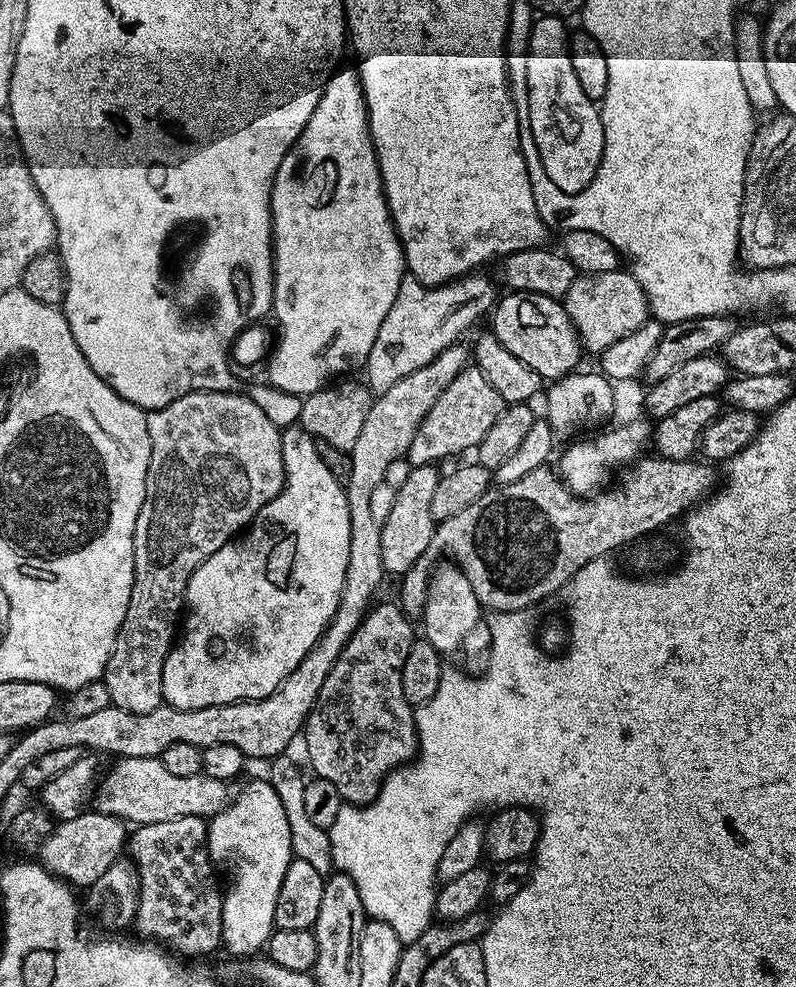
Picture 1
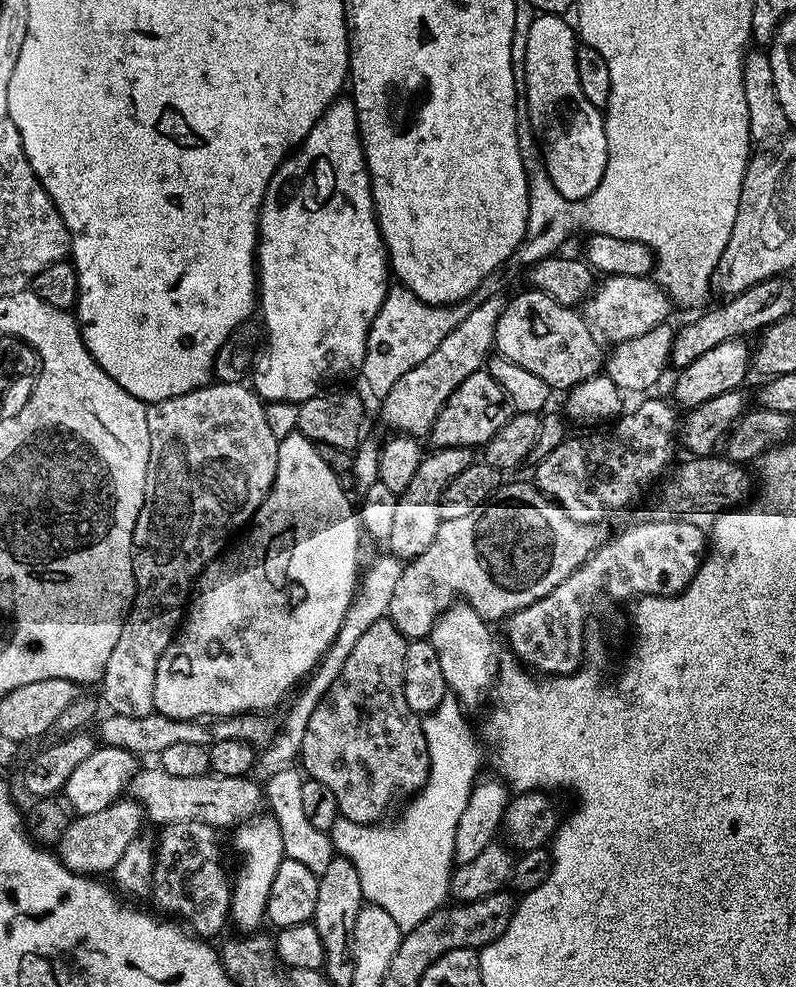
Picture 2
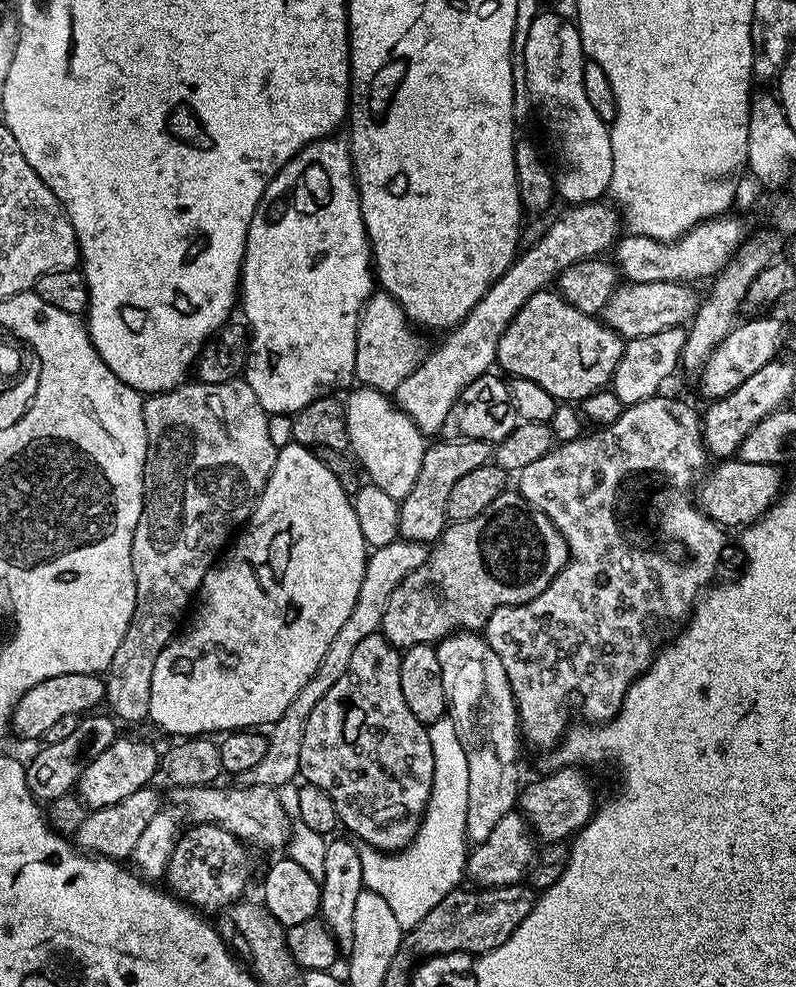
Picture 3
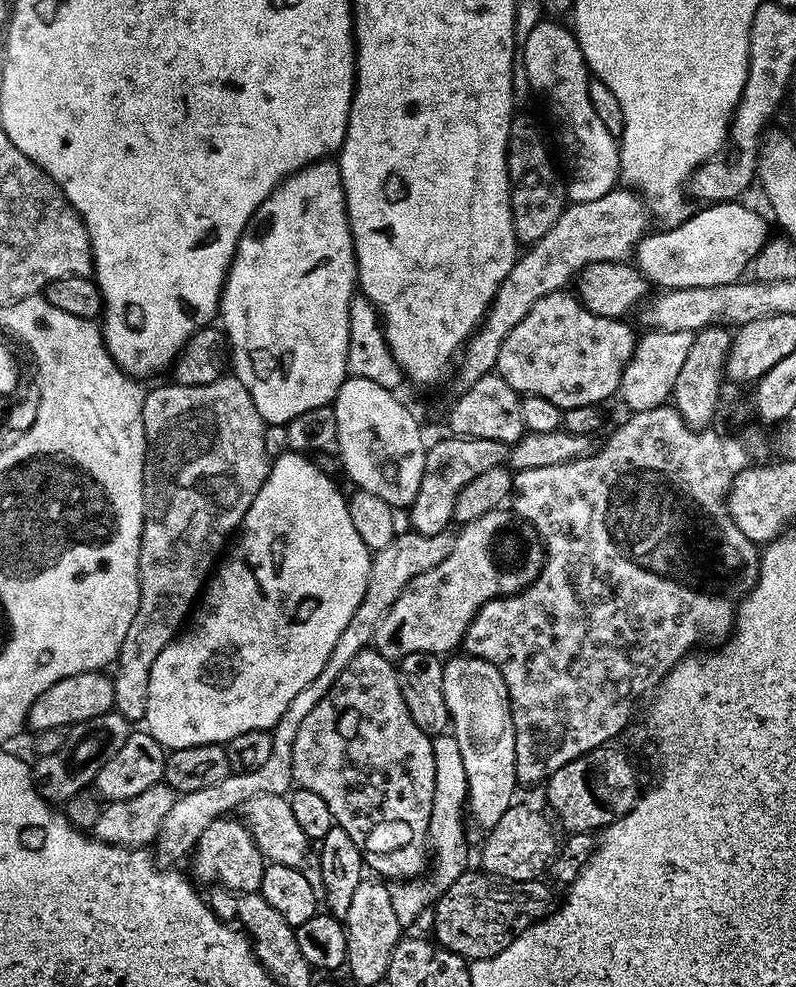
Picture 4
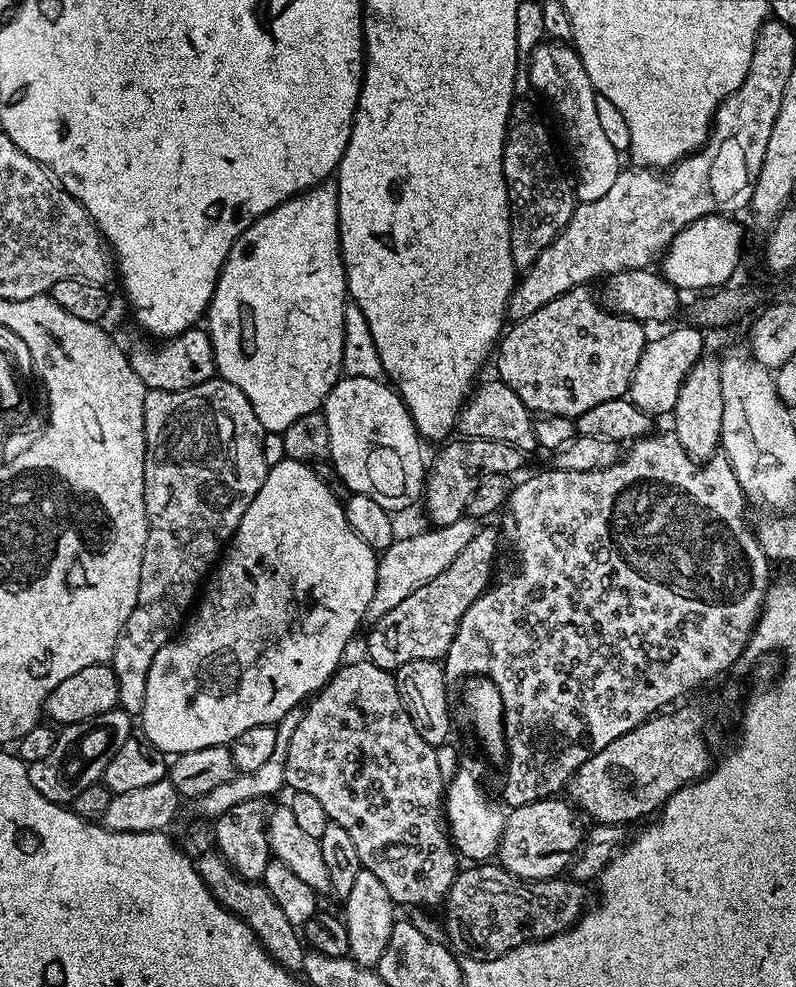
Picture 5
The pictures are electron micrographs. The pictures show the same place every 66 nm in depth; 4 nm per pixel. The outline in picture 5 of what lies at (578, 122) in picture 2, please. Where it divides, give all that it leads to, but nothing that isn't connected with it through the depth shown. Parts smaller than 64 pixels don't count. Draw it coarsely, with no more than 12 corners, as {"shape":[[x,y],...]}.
{"shape":[[571,43],[527,57],[576,167],[577,201],[614,186],[622,156],[598,123],[598,93]]}

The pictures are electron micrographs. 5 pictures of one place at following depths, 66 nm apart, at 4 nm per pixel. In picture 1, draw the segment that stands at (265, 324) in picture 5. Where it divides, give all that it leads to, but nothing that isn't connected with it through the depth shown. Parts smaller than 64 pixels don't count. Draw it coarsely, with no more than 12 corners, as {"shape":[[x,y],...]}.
{"shape":[[355,67],[276,171],[267,383],[363,369],[406,274]]}

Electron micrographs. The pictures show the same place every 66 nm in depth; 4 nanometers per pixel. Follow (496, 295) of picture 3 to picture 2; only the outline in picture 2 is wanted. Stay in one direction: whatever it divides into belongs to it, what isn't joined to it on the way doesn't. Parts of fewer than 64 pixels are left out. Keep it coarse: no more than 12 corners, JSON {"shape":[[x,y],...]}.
{"shape":[[500,296],[470,314],[380,401],[396,434],[427,437],[496,343]]}

